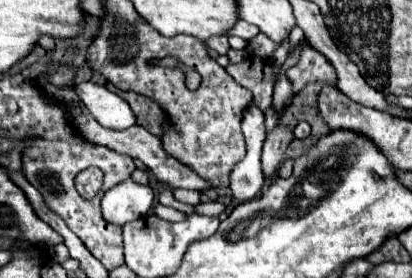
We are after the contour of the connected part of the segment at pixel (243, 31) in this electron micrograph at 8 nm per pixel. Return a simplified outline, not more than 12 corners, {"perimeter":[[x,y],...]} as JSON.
{"perimeter":[[239,19],[231,27],[231,35],[245,41],[255,37],[259,29]]}

